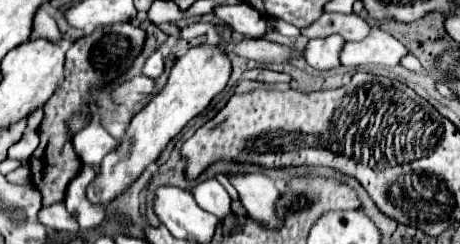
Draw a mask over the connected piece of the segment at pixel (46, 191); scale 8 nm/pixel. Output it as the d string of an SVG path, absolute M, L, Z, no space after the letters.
M127 21L127 23L115 23L111 27L93 31L91 35L77 39L69 47L65 81L59 85L55 95L43 107L45 117L41 121L41 127L39 127L41 143L29 159L31 181L39 189L45 207L65 201L67 185L81 171L81 159L75 153L73 135L69 131L71 117L77 113L83 115L85 119L93 117L93 107L91 107L93 91L107 87L111 83L111 77L123 75L129 69L129 65L141 55L145 39L147 39L147 31L141 29L139 25L133 25L131 21Z

